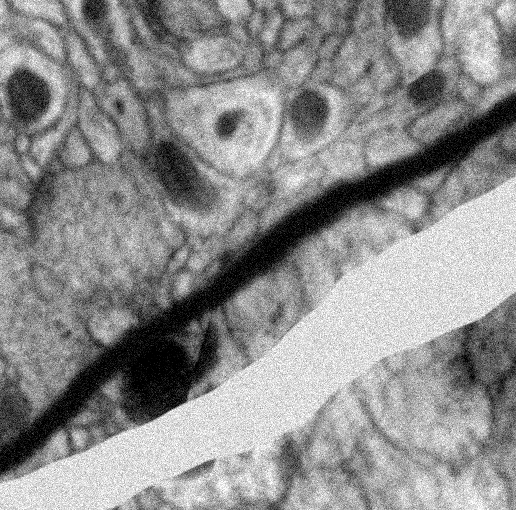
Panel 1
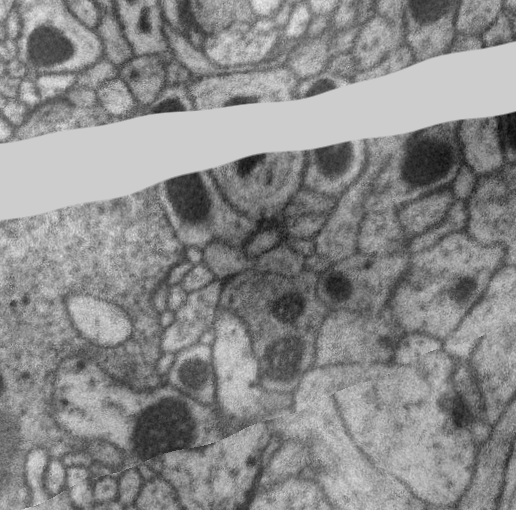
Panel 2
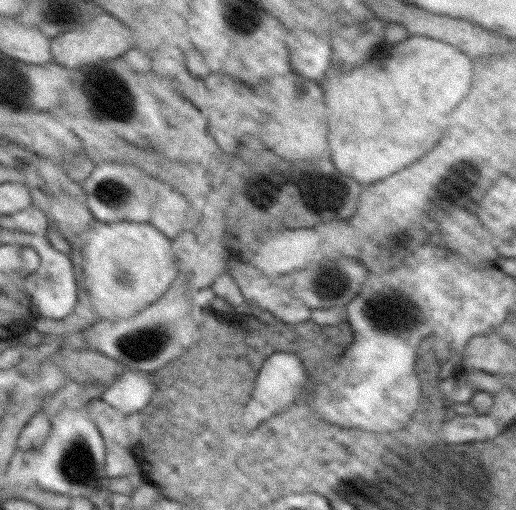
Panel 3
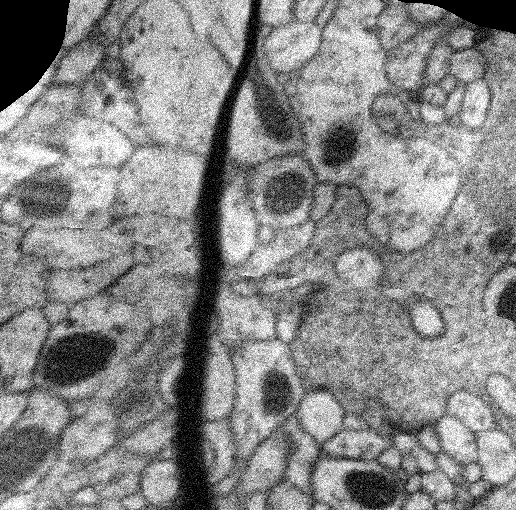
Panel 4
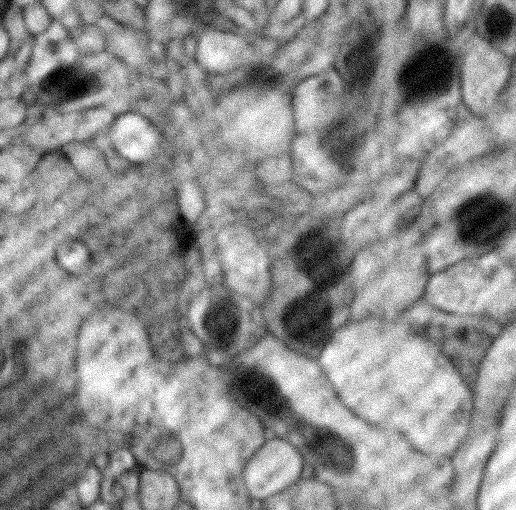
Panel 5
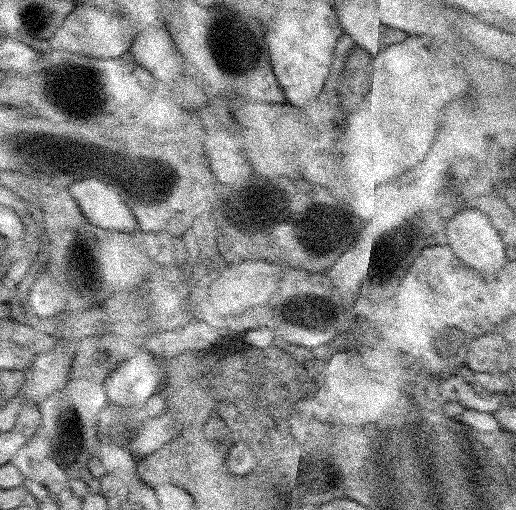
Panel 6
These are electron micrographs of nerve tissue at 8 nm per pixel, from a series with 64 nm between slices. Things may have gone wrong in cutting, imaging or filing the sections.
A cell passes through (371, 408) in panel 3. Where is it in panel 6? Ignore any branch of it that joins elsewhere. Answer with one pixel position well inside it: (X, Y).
(379, 383)

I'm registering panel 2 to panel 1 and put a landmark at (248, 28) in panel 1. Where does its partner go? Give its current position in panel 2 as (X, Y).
(275, 24)

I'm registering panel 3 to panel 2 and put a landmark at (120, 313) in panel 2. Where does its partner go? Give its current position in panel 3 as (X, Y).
(269, 365)

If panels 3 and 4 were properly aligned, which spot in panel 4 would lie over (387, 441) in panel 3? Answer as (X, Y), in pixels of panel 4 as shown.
(469, 188)

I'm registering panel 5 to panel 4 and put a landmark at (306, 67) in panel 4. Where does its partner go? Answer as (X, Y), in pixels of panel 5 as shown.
(251, 454)

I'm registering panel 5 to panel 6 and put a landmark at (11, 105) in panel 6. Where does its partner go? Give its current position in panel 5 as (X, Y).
(409, 0)

